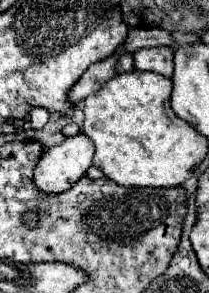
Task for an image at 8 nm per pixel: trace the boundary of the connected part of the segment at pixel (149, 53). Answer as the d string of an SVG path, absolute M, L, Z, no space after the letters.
M167 46L161 48L141 48L133 54L135 68L137 70L149 70L157 72L165 78L171 78L173 74L173 50Z

